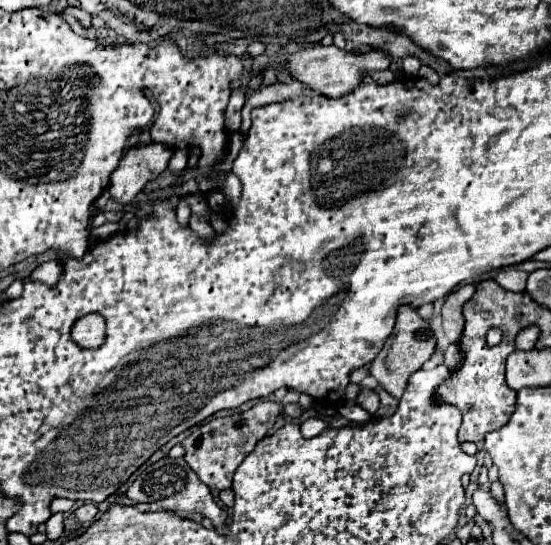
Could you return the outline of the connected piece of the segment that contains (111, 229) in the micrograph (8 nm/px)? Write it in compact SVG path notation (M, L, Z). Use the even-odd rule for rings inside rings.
M104 223L102 227L92 229L92 237L96 237L96 239L108 239L110 235L116 233L116 229L118 229L116 223Z

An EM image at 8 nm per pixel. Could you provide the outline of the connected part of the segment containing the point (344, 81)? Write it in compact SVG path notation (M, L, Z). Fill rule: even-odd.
M312 45L312 47L306 47L306 49L302 49L302 51L298 51L290 57L290 73L298 81L308 85L310 89L314 89L322 95L328 95L332 99L338 99L338 97L348 95L350 91L354 91L354 87L358 87L360 83L364 83L364 77L368 73L388 69L390 61L392 61L392 57L386 55L384 51L350 53L346 49L338 49L336 45L330 45L330 47Z

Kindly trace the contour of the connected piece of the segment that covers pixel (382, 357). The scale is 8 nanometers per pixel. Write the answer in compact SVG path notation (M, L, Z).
M402 305L402 307L398 307L398 313L396 313L394 333L386 339L386 343L384 343L382 351L378 353L378 357L374 359L374 363L370 363L370 375L394 399L400 399L404 393L404 387L408 383L408 377L414 371L418 371L426 359L432 357L434 345L436 345L436 339L434 339L432 331L428 329L428 321L418 317L416 309L412 309L410 305Z

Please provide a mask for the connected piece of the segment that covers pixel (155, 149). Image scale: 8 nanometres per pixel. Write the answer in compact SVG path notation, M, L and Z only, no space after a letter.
M156 143L140 149L130 149L120 159L120 165L110 177L110 197L122 205L132 203L134 197L168 167L172 153L174 151Z

